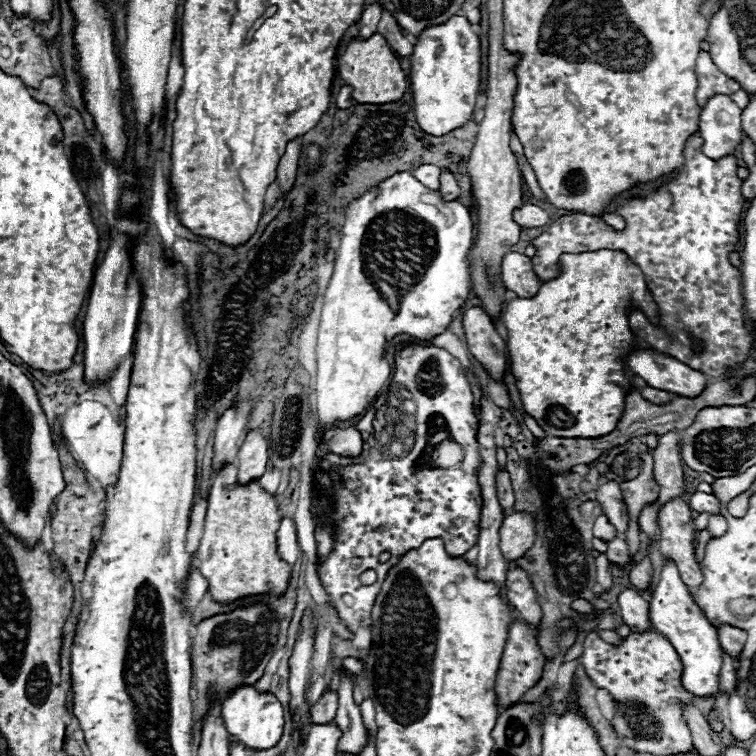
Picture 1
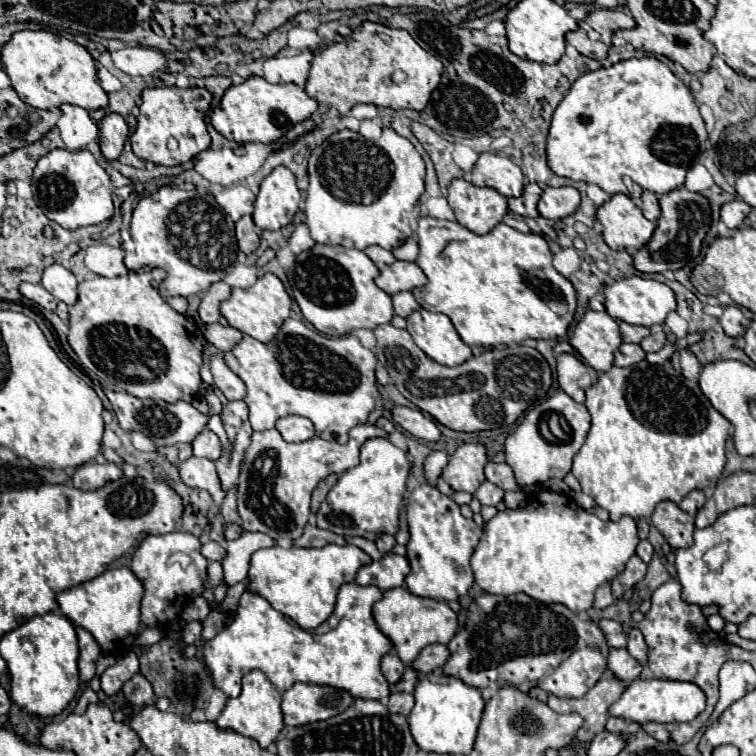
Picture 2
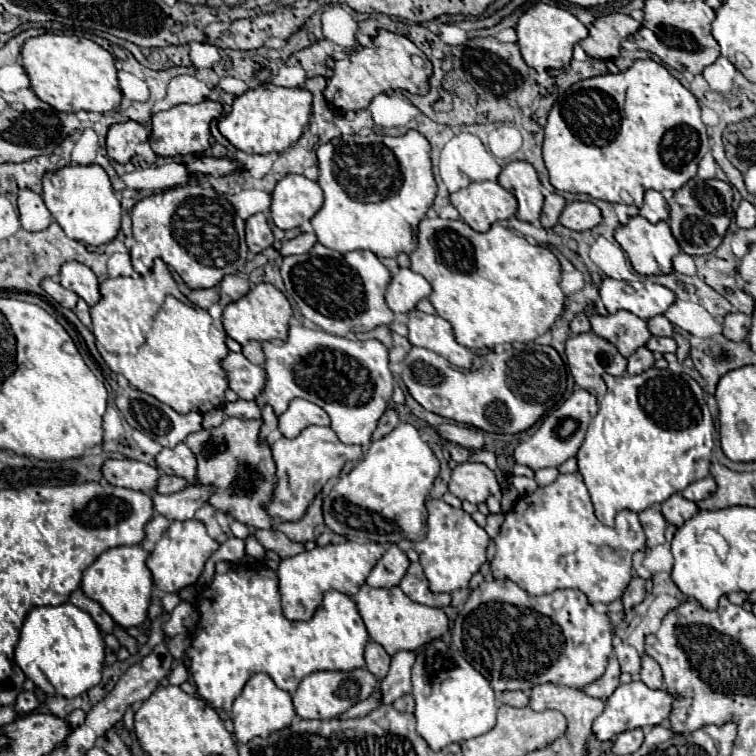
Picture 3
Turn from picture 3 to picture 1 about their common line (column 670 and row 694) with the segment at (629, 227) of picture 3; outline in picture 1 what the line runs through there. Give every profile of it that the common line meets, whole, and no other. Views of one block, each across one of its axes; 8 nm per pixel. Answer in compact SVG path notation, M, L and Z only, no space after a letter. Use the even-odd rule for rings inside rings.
M238 688L228 700L222 704L222 718L226 730L236 736L238 742L242 742L248 748L254 750L268 750L274 748L282 734L284 734L284 708L276 700L274 694L260 694L256 688Z

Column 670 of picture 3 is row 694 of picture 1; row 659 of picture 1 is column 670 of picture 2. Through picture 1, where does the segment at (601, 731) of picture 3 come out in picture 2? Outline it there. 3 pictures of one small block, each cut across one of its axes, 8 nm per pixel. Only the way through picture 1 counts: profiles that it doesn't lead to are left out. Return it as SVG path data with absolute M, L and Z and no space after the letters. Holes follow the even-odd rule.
M634 680L622 694L622 698L610 708L612 716L640 722L646 720L668 724L668 722L690 722L694 720L702 710L706 708L706 696L700 686L692 682L680 682L680 680Z

